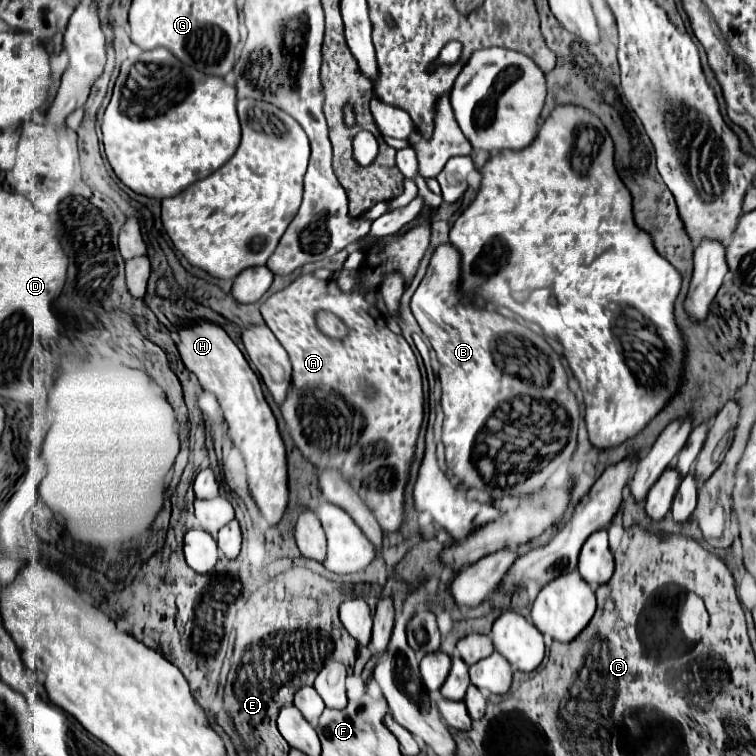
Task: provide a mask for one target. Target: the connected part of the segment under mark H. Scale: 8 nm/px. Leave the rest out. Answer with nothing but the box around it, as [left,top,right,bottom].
[175,319,289,525]

